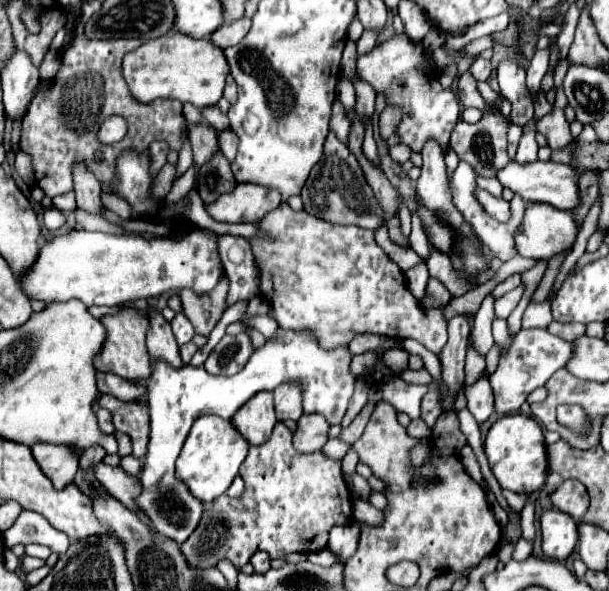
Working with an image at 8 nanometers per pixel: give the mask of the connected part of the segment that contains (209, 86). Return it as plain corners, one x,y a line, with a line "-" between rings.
168,32
156,40
144,42
122,60
122,78
126,80
130,94
142,104
168,98
182,104
190,102
198,108
214,106
222,98
224,80
228,74
230,68
220,48
210,44
206,38
196,40
178,32

